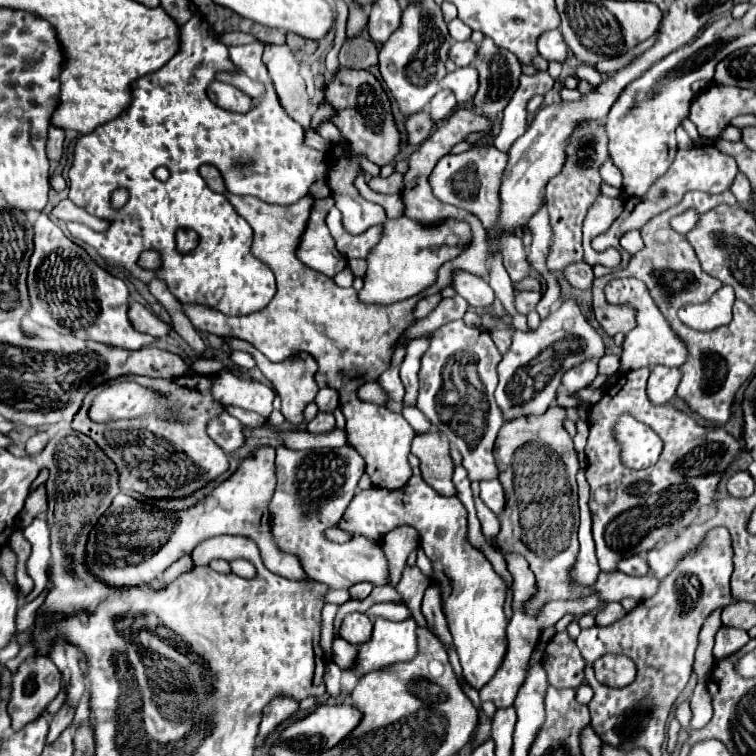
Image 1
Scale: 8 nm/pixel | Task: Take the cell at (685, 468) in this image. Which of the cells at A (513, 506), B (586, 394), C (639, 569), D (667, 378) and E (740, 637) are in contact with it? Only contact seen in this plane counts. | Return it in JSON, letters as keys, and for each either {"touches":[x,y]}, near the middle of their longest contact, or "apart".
{"A":{"touches":[609,572]},"B":{"touches":[599,399]},"C":{"touches":[628,557]},"D":{"touches":[648,394]},"E":"apart"}

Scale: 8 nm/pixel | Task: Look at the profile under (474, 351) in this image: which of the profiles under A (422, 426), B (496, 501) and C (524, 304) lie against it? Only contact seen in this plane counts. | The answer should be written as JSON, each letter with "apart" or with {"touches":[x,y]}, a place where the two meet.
{"A":{"touches":[425,416]},"B":{"touches":[488,480]},"C":"apart"}

